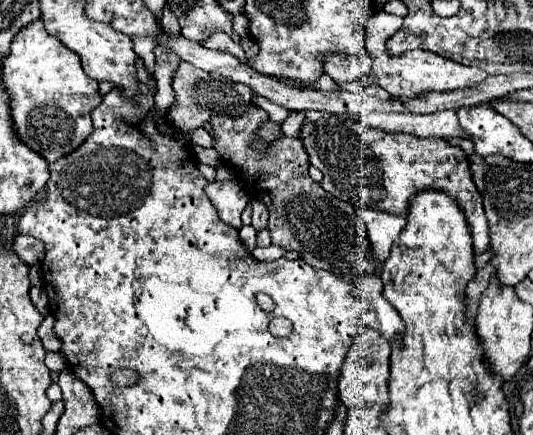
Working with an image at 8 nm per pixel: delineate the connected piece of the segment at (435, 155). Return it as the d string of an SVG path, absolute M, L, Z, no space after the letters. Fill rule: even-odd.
M325 116L317 122L305 122L301 140L309 154L311 166L323 172L321 186L335 198L353 204L357 210L373 208L389 214L405 214L411 196L425 188L437 188L453 196L471 226L475 254L487 250L489 230L483 212L481 194L473 186L469 158L461 146L445 138L417 138L413 134L383 134L377 128L361 126L355 120ZM419 180L419 188L415 184Z

